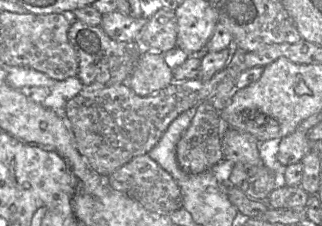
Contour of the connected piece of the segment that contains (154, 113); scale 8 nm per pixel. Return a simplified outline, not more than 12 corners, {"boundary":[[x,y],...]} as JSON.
{"boundary":[[243,61],[150,96],[84,85],[64,108],[81,156],[107,178]]}

